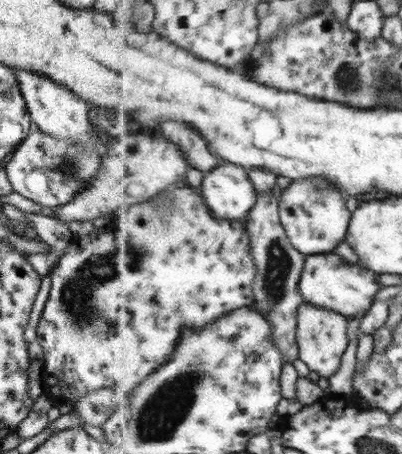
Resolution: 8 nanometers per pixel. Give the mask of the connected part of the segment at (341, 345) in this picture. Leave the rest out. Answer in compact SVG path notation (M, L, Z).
M314 303L301 304L297 316L299 359L310 371L317 372L327 379L338 372L348 348L348 319L346 315L316 306Z

